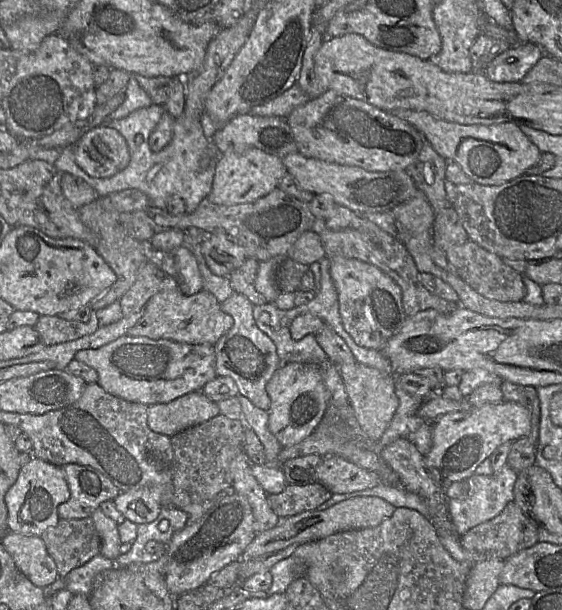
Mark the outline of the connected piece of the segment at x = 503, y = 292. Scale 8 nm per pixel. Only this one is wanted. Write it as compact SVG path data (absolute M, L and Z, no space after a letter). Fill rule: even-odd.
M469 240L465 244L449 247L445 253L455 273L483 297L500 302L519 302L526 295L526 287L523 282L525 275L513 270L503 262L502 258L476 243Z

